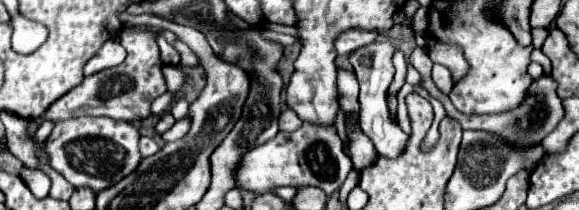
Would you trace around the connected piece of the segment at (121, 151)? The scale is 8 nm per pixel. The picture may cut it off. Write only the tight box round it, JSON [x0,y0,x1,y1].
[43,117,141,191]

